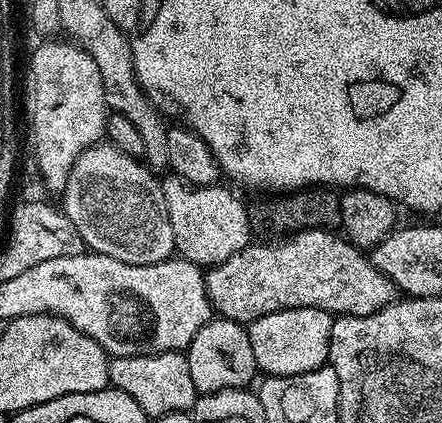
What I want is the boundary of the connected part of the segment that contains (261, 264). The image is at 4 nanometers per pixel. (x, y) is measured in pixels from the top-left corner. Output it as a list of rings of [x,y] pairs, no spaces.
[[[296,231],[296,234],[299,239],[295,239],[295,243],[287,241],[287,247],[283,247],[283,259],[275,259],[275,255],[267,255],[267,251],[255,251],[253,243],[248,244],[247,255],[234,254],[231,267],[227,267],[223,275],[215,275],[215,287],[207,292],[212,308],[222,318],[246,325],[257,317],[281,309],[312,307],[329,311],[332,316],[338,317],[377,313],[377,309],[395,302],[395,283],[372,266],[368,256],[360,248],[348,243],[342,234],[333,231]]]

